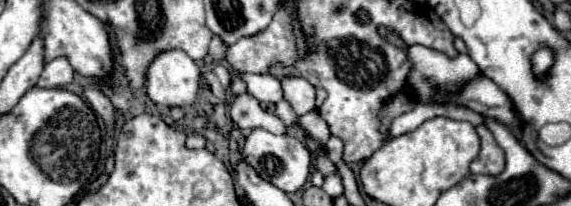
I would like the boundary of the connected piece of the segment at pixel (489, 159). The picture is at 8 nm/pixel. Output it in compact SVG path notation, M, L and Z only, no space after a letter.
M484 124L476 126L476 132L480 136L482 148L478 154L478 160L474 160L470 164L470 172L472 174L500 174L504 170L504 152L502 148L494 142L494 136L490 134L490 130Z

